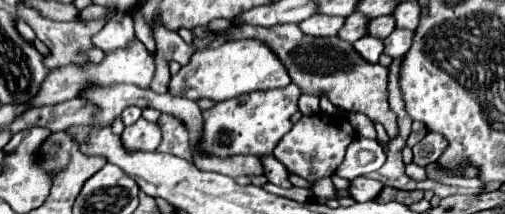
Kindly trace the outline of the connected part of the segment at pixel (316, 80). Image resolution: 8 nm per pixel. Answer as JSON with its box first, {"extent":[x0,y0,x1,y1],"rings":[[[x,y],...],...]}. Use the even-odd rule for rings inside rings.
{"extent":[226,23,398,137],"rings":[[[284,23],[284,25],[272,25],[272,27],[230,27],[226,33],[230,41],[246,39],[246,37],[258,37],[264,41],[288,67],[292,81],[302,89],[302,93],[318,95],[320,91],[326,93],[326,97],[344,111],[358,111],[368,115],[372,121],[380,121],[384,129],[388,131],[388,137],[396,137],[398,133],[398,121],[396,113],[388,105],[388,67],[368,63],[356,53],[352,43],[340,41],[338,37],[312,37],[304,35],[298,27],[298,23]]]}

